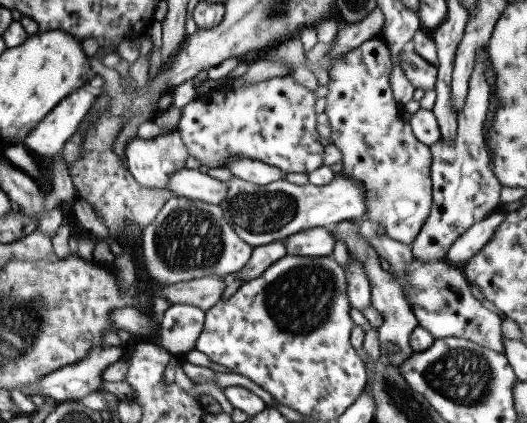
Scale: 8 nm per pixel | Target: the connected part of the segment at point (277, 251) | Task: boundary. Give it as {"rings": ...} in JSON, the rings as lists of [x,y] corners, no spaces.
{"rings":[[[283,239],[275,240],[265,245],[255,246],[251,252],[251,257],[239,271],[231,273],[228,276],[223,276],[225,285],[227,285],[227,281],[233,280],[233,278],[239,278],[241,283],[245,282],[245,280],[255,278],[261,275],[267,266],[285,255],[287,255],[287,252],[285,252]]]}

